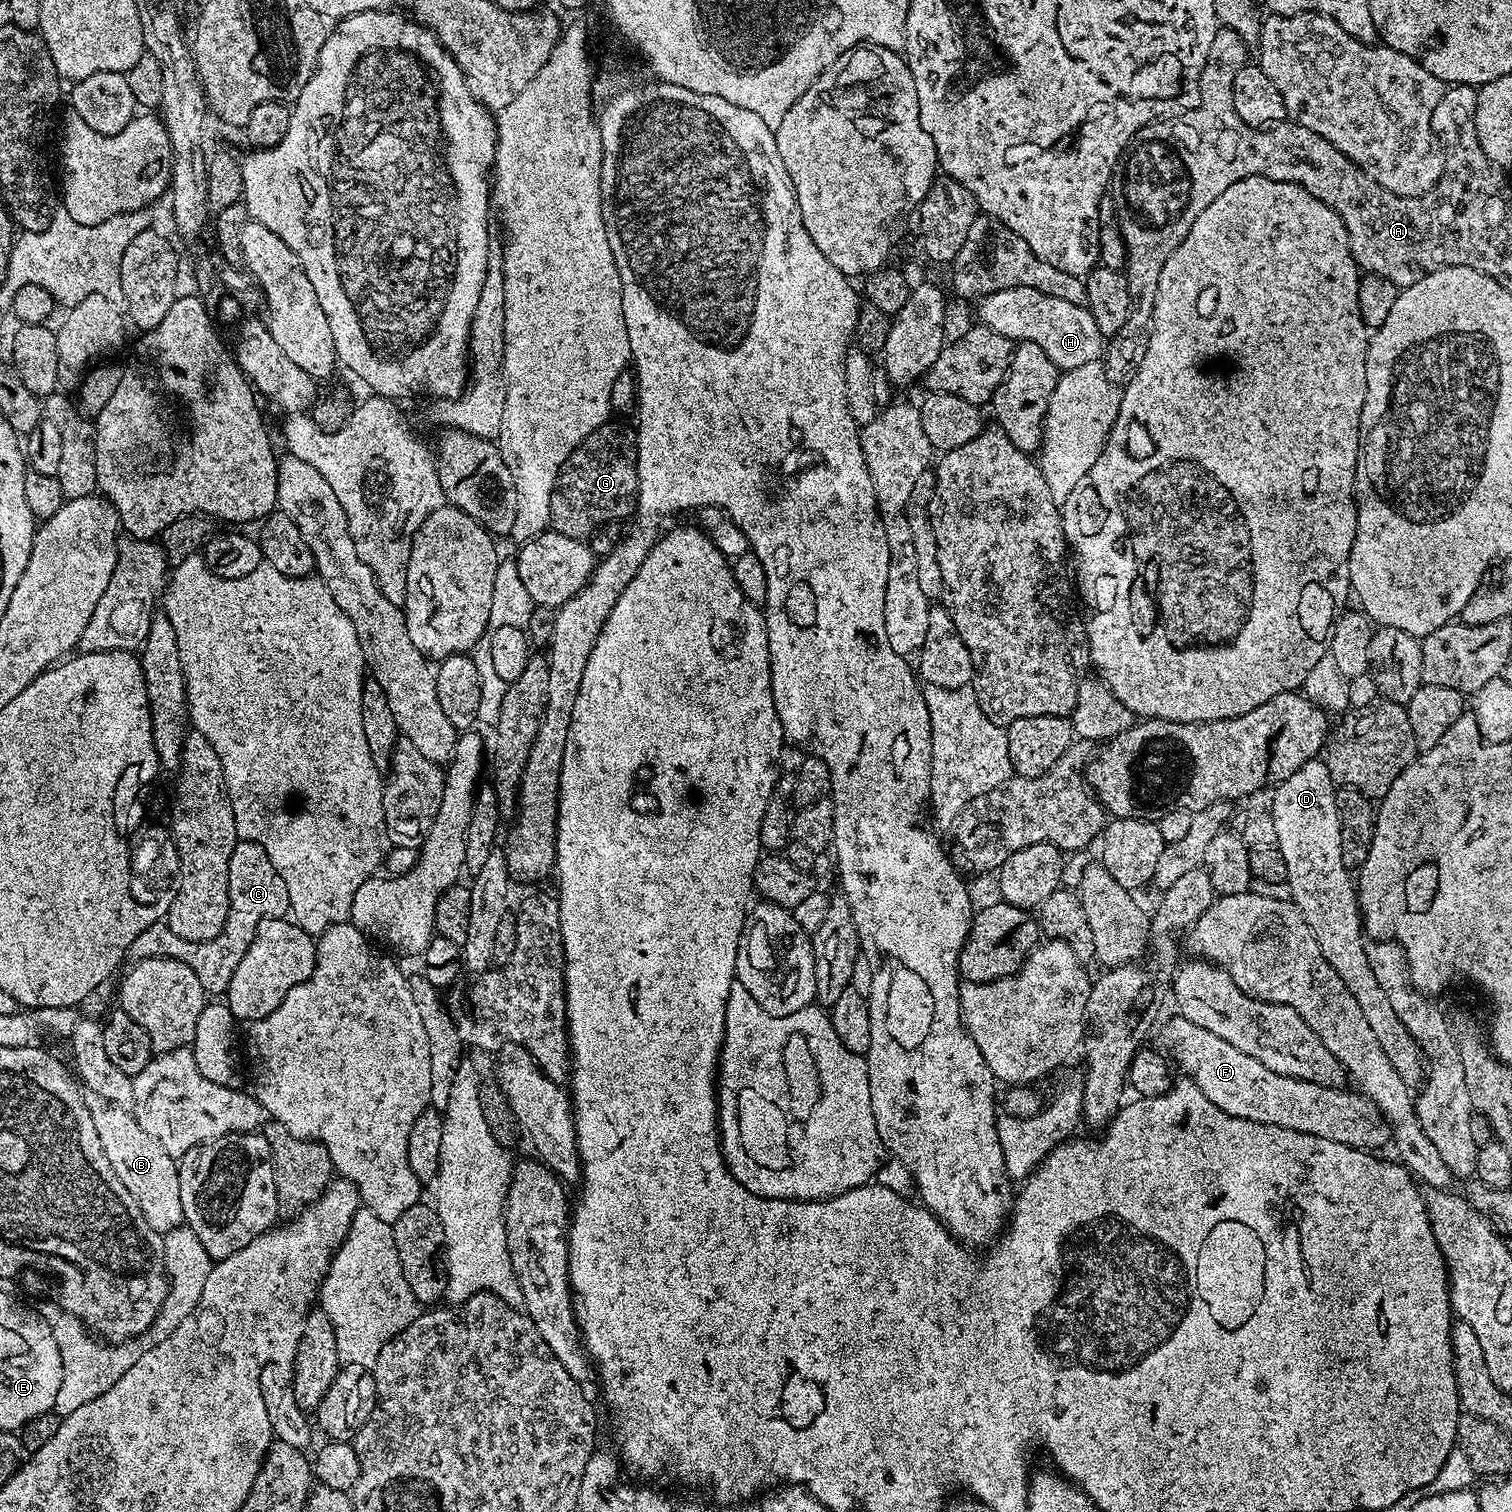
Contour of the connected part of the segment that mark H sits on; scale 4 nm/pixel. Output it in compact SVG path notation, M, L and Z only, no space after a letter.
M1014 286L1010 290L998 290L989 296L979 297L979 304L979 323L1010 341L1029 340L1034 342L1034 346L1042 346L1046 358L1050 358L1060 372L1069 372L1078 366L1086 366L1086 362L1100 360L1106 347L1106 337L1098 330L1094 314L1090 314L1085 305L1062 302L1062 298L1042 294L1042 290Z

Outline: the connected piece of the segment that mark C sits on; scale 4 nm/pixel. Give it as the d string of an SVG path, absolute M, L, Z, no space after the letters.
M237 839L234 854L230 858L228 897L228 917L216 938L206 942L190 942L186 938L178 938L167 922L157 922L146 926L146 930L142 930L142 934L130 942L127 959L135 962L165 956L181 960L190 966L190 970L194 970L194 974L198 974L198 982L202 982L202 990L209 997L223 997L230 986L235 967L242 962L246 950L250 950L250 942L254 942L254 930L258 930L258 922L284 918L290 912L286 882L282 882L278 870L274 870L270 858L266 858L266 850L256 840Z

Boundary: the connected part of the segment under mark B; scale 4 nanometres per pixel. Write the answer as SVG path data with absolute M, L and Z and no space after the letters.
M89 1095L86 1103L94 1120L94 1130L98 1130L98 1138L102 1141L102 1150L106 1154L106 1162L114 1170L118 1182L126 1186L130 1198L142 1210L142 1218L155 1232L166 1233L171 1228L184 1224L182 1214L182 1198L178 1190L178 1174L180 1169L177 1161L142 1126L138 1126L135 1116L127 1107L111 1104L102 1097Z

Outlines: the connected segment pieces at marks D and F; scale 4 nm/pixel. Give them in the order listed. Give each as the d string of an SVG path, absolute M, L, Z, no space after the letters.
M1317 758L1306 762L1302 770L1294 770L1290 778L1275 785L1271 793L1270 811L1278 829L1278 842L1282 858L1286 858L1287 882L1292 891L1291 901L1306 918L1326 962L1342 978L1346 990L1362 1006L1362 1014L1378 1038L1386 1058L1398 1070L1402 1082L1416 1086L1426 1075L1426 1058L1410 1030L1394 1014L1386 990L1378 986L1378 978L1366 958L1366 931L1360 914L1358 888L1353 873L1342 862L1342 834L1336 801L1338 785L1333 780L1327 763Z
M1179 1014L1173 1017L1169 1024L1159 1025L1160 1040L1165 1044L1163 1047L1172 1048L1171 1059L1175 1067L1177 1069L1180 1067L1179 1071L1189 1076L1200 1087L1202 1094L1206 1094L1206 1098L1210 1098L1210 1102L1218 1106L1218 1110L1234 1118L1262 1122L1270 1126L1282 1126L1286 1130L1298 1130L1302 1134L1314 1134L1318 1138L1330 1138L1330 1142L1342 1142L1342 1146L1351 1148L1380 1150L1376 1148L1382 1147L1387 1140L1389 1143L1390 1129L1387 1118L1380 1112L1376 1103L1363 1092L1359 1090L1348 1092L1347 1087L1327 1088L1309 1080L1295 1080L1289 1076L1274 1074L1274 1070L1266 1070L1266 1066L1262 1066L1258 1058L1250 1058L1250 1054L1242 1054L1242 1050L1237 1050L1235 1046L1230 1046L1230 1042L1218 1038L1218 1034L1210 1034L1210 1030L1190 1022L1190 1018Z

